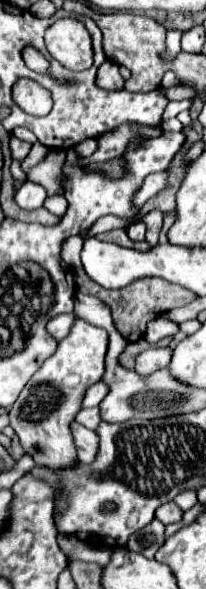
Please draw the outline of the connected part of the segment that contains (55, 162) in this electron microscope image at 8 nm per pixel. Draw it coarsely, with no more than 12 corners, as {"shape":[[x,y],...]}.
{"shape":[[62,151],[28,173],[48,197],[62,195]]}

